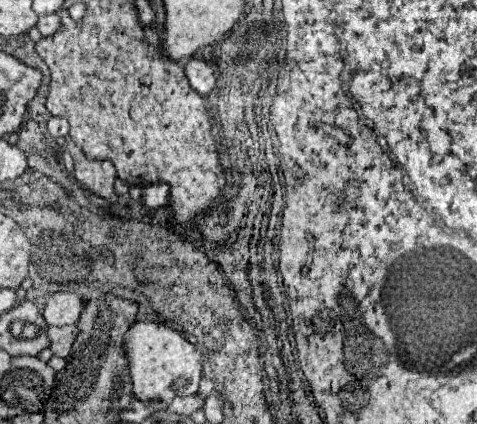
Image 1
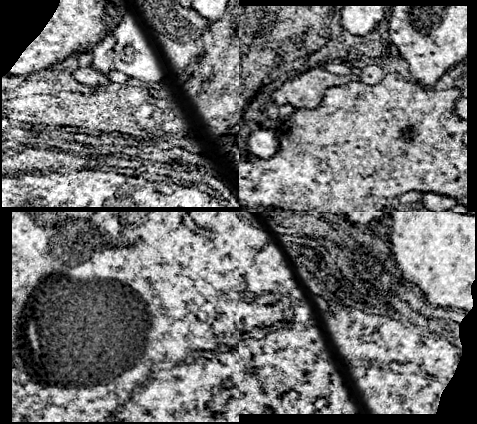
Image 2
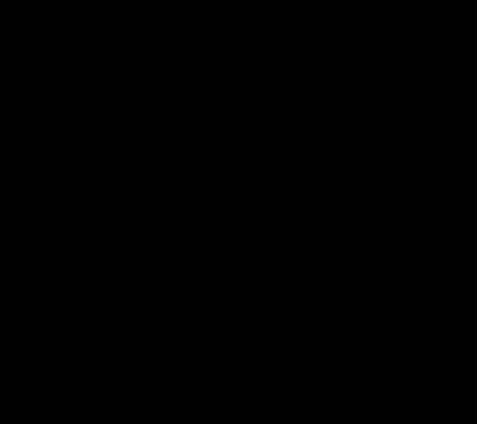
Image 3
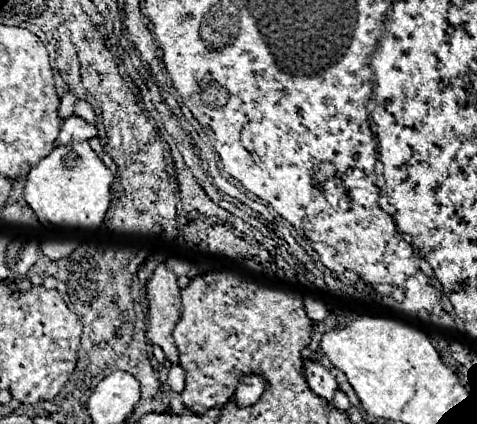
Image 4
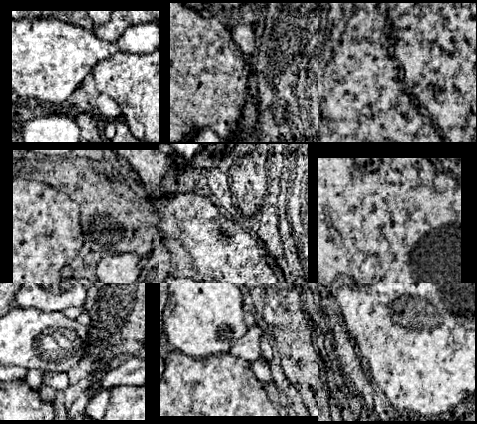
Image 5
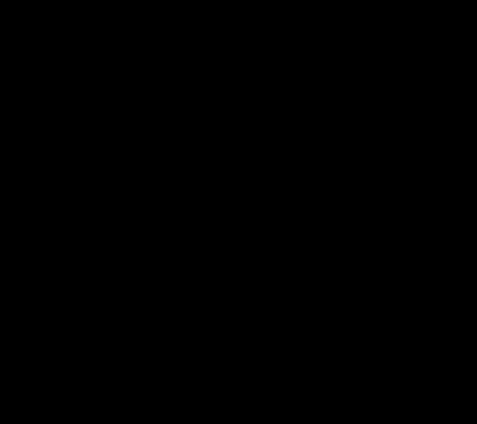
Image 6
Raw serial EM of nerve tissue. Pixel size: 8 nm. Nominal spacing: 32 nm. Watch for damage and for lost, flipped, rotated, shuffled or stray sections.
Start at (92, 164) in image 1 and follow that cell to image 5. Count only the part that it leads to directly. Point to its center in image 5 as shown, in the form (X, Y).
(158, 174)

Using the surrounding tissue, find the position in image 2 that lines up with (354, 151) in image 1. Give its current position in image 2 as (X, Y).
(256, 305)

